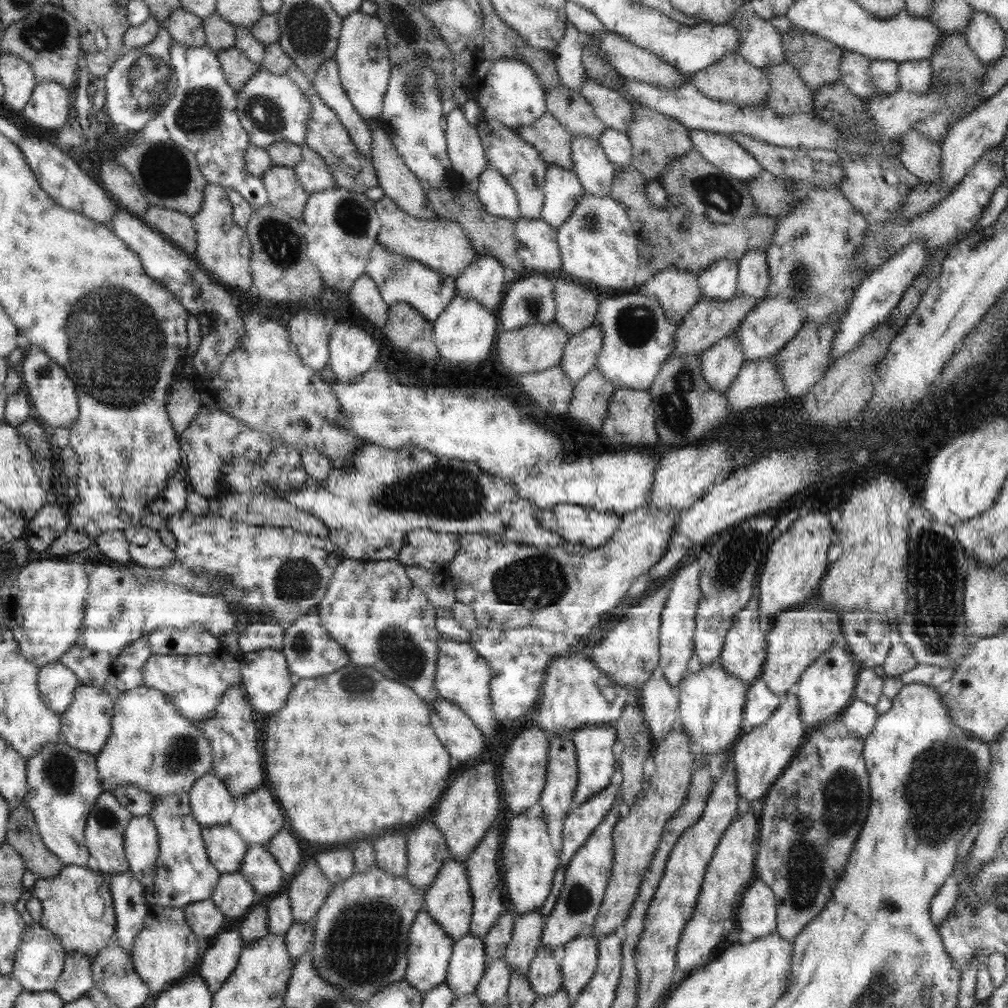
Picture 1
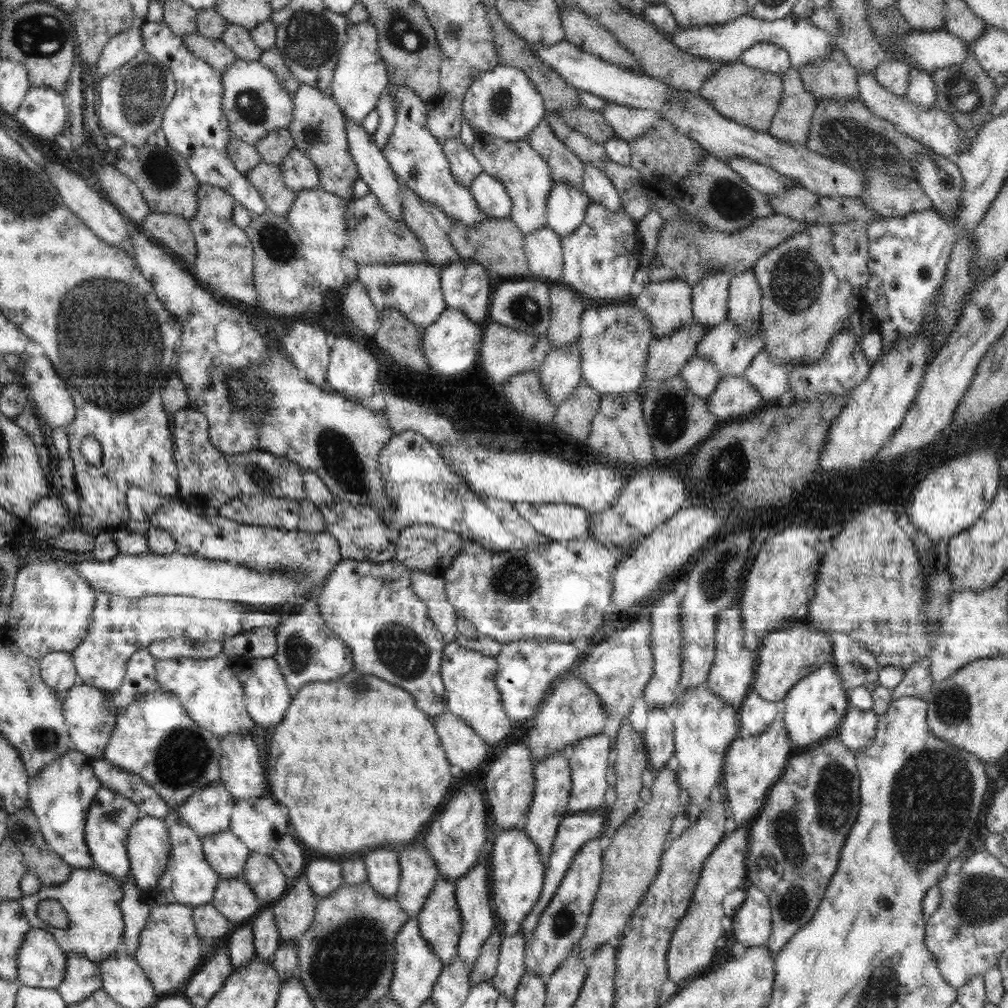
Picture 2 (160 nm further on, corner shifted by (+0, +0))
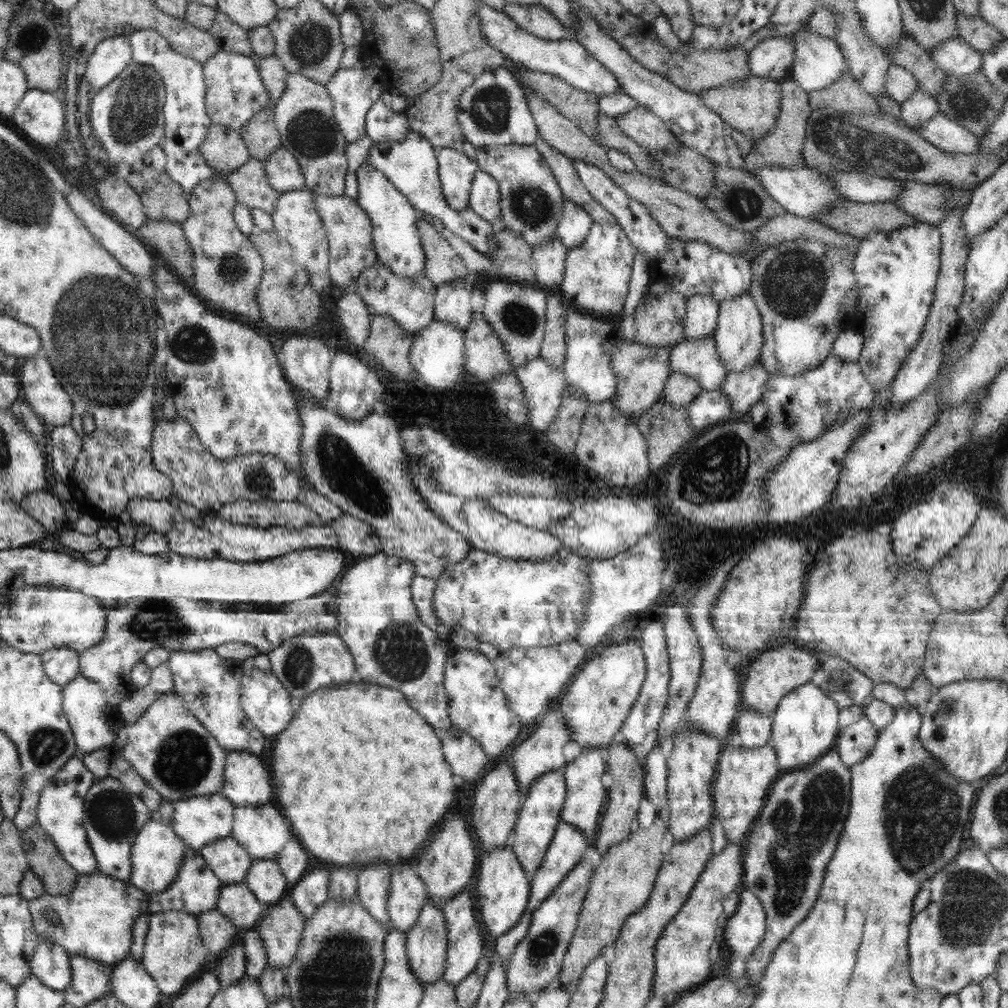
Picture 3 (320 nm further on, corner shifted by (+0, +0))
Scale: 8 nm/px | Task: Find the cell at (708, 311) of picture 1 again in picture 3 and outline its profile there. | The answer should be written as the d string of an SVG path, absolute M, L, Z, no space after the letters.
M634 341L618 344L611 354L611 367L616 375L616 392L611 396L612 404L622 414L627 414L636 419L644 414L661 396L662 389L672 374L669 367L669 356L672 347L648 347Z

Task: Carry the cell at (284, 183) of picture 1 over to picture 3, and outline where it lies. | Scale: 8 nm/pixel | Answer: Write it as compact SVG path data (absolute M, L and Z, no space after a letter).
M250 157L239 169L226 175L227 183L236 194L237 204L270 214L276 210L280 192L270 186L263 161Z

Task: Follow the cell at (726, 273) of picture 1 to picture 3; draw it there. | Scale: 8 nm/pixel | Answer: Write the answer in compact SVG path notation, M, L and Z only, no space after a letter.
M696 294L687 299L686 316L684 316L684 336L686 340L704 339L716 330L719 306L714 297Z

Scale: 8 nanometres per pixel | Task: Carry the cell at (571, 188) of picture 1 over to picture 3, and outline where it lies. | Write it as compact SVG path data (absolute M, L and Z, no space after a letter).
M566 199L562 200L562 212L555 235L570 250L584 242L594 222L582 207Z

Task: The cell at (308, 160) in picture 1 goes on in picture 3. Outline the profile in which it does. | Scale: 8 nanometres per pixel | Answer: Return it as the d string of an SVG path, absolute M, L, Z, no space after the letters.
M278 147L263 161L270 186L280 193L302 190L305 176L299 162L284 147Z

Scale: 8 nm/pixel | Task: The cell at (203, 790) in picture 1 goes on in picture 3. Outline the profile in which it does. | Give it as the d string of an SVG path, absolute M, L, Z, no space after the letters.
M220 792L205 797L195 796L179 801L164 801L157 810L157 819L171 826L187 847L199 850L232 834L235 807L235 804Z

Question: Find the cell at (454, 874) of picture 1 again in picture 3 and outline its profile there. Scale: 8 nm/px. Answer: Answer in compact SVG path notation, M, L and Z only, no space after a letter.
M428 900L420 910L416 924L409 928L405 934L405 950L407 959L413 973L423 982L424 985L436 982L443 976L446 968L446 955L448 946L448 929L444 913L441 907L435 902Z

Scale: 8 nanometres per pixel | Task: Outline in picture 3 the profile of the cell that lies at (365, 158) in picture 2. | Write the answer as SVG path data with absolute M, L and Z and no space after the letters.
M369 162L357 168L358 204L372 221L372 242L378 262L387 266L396 276L418 278L425 275L424 249L420 240L417 211L405 196Z

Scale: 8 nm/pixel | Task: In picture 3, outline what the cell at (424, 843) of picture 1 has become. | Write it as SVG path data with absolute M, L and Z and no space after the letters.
M413 861L398 863L392 868L387 911L391 930L407 932L418 920L427 903L427 888L413 869Z

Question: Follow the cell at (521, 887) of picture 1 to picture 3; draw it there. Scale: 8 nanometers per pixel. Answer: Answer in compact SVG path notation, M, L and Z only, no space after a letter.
M510 843L505 846L484 851L481 854L478 864L478 882L474 884L476 888L476 904L484 928L492 938L498 938L510 930L522 916L527 907L530 896L530 878L524 872L521 861L516 858Z

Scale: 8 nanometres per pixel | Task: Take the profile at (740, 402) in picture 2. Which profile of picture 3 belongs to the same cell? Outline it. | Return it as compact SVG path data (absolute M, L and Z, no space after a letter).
M719 389L702 391L687 406L689 425L693 432L700 434L716 423L729 420L732 414L729 398Z

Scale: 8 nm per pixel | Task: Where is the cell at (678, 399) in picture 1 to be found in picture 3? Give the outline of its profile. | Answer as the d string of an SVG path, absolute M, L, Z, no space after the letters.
M663 394L636 418L635 425L647 440L651 470L664 466L675 452L697 436L689 425L687 407L672 406L663 399Z

